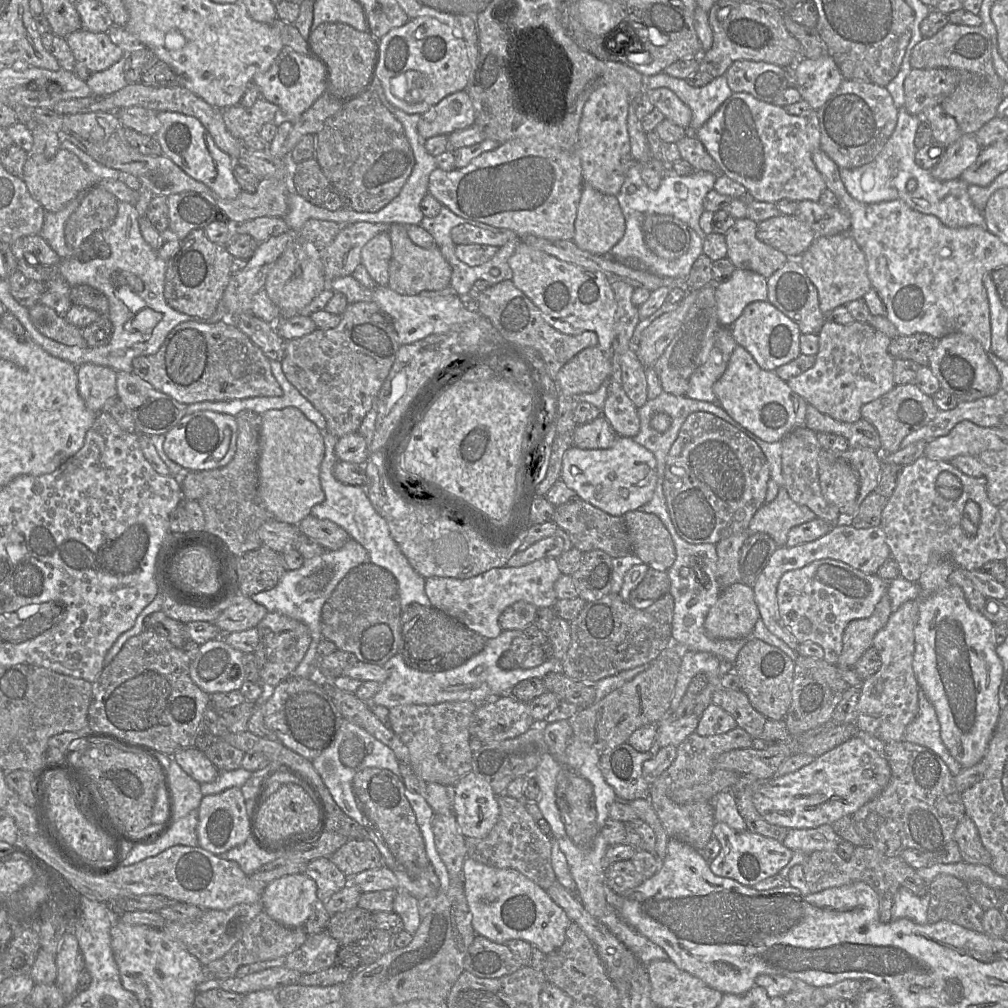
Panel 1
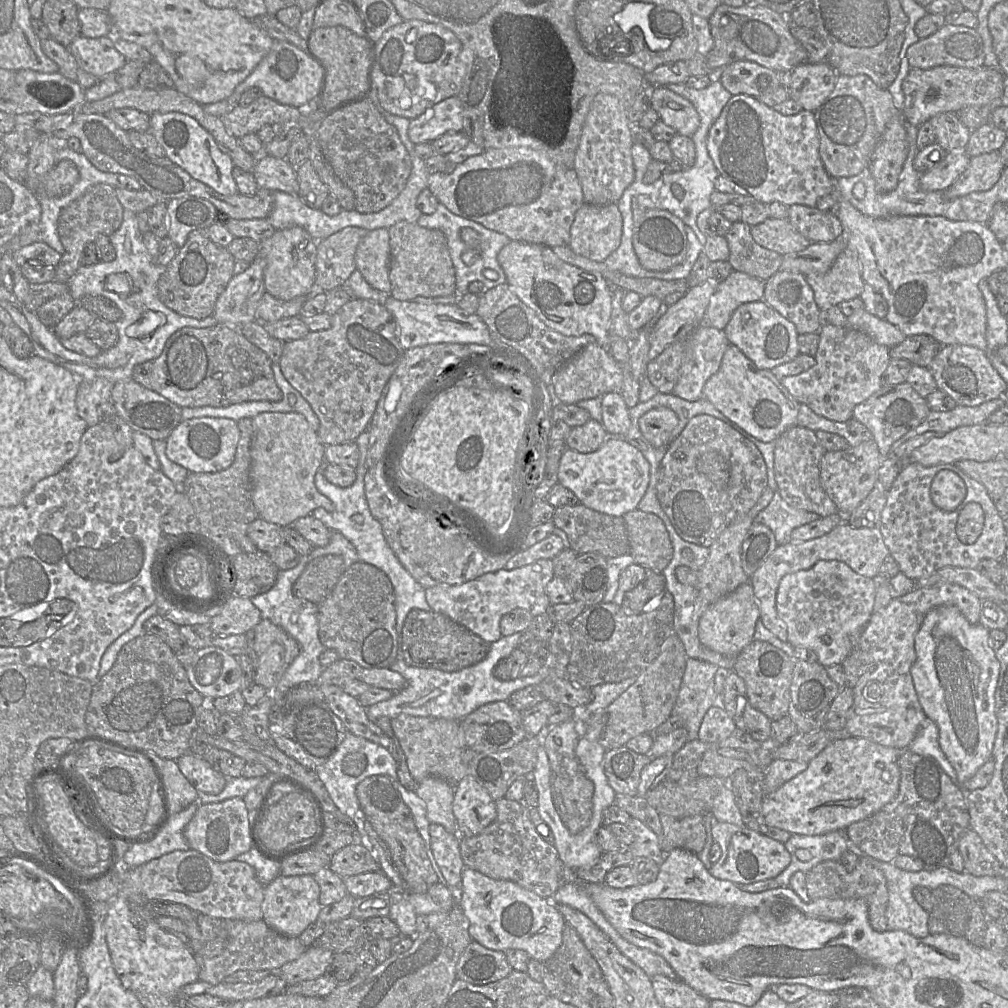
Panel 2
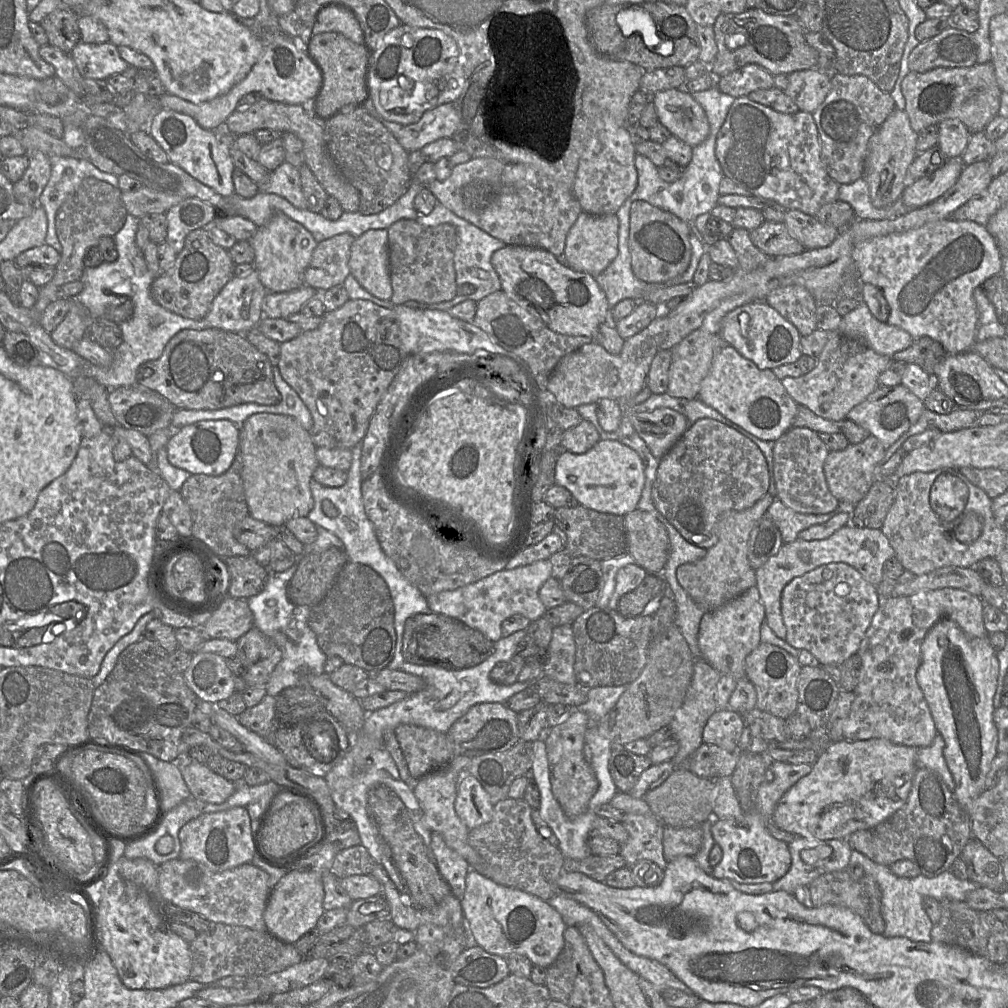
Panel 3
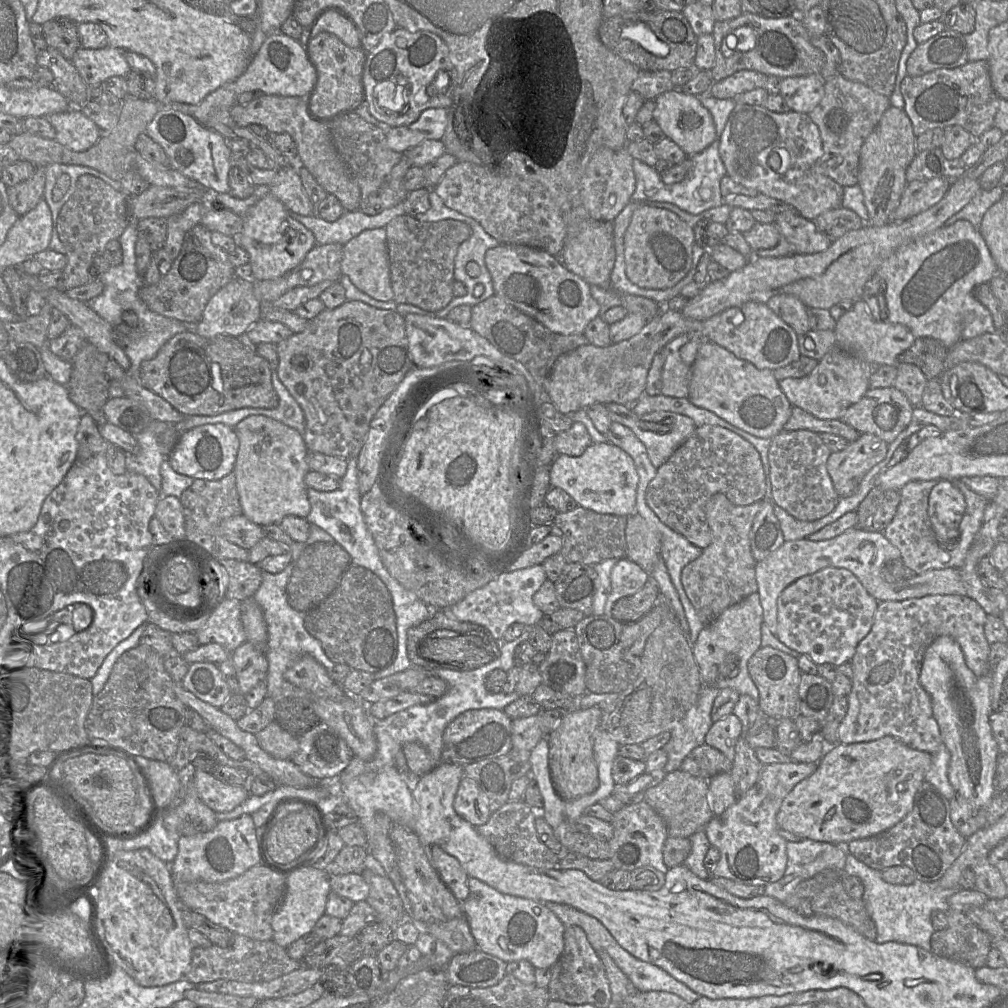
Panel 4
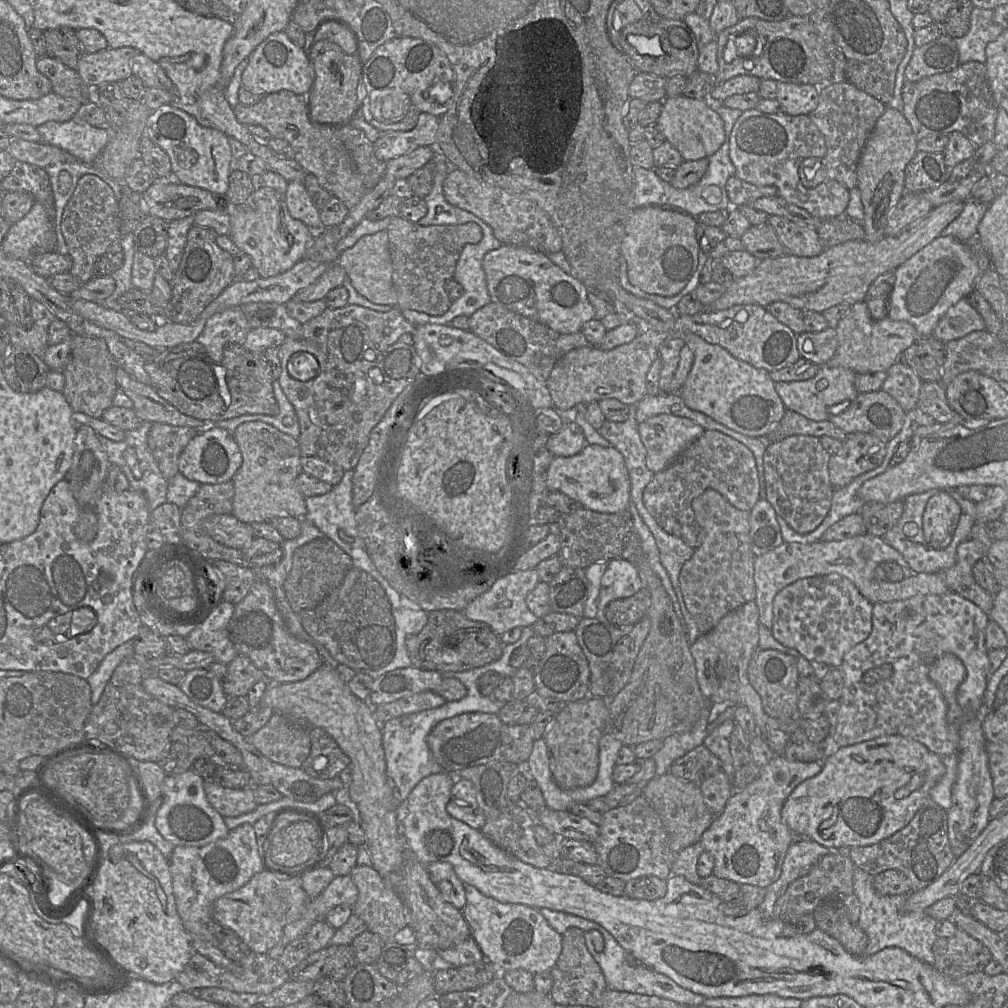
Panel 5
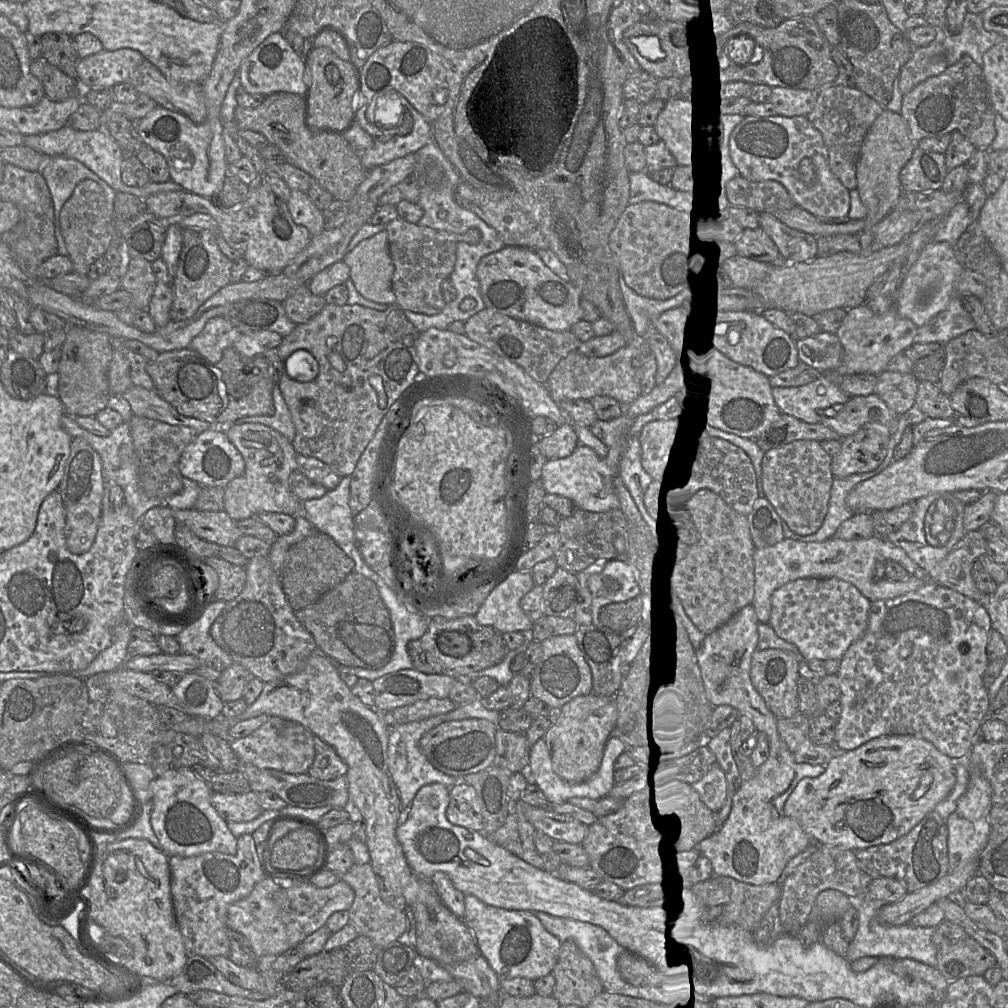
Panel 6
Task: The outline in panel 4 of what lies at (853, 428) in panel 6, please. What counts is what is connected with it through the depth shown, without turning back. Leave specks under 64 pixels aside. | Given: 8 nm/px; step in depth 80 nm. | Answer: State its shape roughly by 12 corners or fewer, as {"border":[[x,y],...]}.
{"border":[[894,387],[868,389],[839,419],[891,443],[914,406]]}

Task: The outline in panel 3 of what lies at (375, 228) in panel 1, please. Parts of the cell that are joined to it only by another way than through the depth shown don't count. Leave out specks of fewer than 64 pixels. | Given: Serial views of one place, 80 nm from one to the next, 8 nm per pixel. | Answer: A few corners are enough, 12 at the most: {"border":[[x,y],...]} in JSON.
{"border":[[342,233],[317,243],[303,285],[318,292],[343,285],[350,247]]}

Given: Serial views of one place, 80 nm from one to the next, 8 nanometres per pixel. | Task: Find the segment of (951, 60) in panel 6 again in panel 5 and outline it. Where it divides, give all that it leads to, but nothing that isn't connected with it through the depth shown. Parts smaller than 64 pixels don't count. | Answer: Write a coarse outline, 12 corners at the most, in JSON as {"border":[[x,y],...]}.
{"border":[[974,7],[969,31],[954,38],[959,64],[986,62],[1003,27],[992,9]]}

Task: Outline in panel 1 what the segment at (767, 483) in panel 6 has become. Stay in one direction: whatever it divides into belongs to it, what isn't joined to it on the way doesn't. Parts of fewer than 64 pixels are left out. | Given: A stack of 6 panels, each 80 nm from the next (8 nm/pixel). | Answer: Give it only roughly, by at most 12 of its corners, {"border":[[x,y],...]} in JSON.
{"border":[[798,426],[782,442],[783,487],[830,526],[839,512],[823,497],[817,432]]}

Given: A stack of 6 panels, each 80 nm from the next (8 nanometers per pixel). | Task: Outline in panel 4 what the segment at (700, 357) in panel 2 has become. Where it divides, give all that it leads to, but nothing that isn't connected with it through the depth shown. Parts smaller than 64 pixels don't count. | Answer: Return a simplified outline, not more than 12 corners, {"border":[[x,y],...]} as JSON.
{"border":[[693,334],[663,348],[662,394],[687,398],[691,367],[680,349]]}

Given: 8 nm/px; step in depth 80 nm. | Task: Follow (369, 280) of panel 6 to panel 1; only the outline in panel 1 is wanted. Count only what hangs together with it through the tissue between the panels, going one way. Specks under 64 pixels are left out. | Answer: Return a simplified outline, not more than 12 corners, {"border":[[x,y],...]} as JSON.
{"border":[[389,232],[361,250],[377,286],[388,286],[392,248]]}

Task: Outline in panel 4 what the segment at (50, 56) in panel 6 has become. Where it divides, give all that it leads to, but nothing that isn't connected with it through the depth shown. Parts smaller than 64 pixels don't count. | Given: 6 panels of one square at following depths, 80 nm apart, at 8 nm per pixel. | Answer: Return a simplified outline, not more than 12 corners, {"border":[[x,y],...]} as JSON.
{"border":[[63,17],[42,24],[47,47],[71,62],[81,47],[77,25]]}

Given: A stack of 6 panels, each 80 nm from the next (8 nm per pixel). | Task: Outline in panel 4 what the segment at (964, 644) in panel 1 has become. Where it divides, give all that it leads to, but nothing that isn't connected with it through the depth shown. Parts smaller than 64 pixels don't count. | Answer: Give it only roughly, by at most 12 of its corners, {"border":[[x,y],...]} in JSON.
{"border":[[940,636],[919,682],[950,752],[951,822],[986,826],[1000,752],[991,673]]}

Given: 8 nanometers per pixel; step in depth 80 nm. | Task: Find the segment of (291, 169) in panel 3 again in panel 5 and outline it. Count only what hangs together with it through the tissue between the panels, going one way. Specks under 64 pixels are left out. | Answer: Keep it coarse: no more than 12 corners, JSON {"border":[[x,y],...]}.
{"border":[[288,182],[289,214],[313,231],[324,229],[304,182]]}

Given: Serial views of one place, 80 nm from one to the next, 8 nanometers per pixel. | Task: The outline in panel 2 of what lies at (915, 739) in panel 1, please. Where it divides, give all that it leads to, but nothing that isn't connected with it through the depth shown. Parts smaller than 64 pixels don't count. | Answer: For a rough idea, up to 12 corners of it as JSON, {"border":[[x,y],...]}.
{"border":[[926,717],[908,749],[936,759],[957,784],[956,771],[941,750],[936,723]]}

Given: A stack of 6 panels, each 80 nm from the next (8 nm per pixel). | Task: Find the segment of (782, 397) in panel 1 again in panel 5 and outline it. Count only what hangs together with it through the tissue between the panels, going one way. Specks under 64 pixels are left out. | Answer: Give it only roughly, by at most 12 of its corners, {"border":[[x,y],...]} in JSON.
{"border":[[694,333],[685,405],[750,437],[786,408],[770,372]]}

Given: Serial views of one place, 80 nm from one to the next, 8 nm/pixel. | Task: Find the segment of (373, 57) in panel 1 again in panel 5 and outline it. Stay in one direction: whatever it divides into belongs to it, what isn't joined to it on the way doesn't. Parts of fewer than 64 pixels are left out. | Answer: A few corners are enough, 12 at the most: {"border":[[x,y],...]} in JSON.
{"border":[[312,45],[310,119],[343,127],[364,98],[363,63]]}

